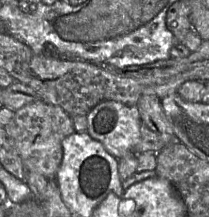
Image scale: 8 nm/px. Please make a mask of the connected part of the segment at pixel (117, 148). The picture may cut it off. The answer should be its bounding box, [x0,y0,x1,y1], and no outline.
[86,100,142,159]

